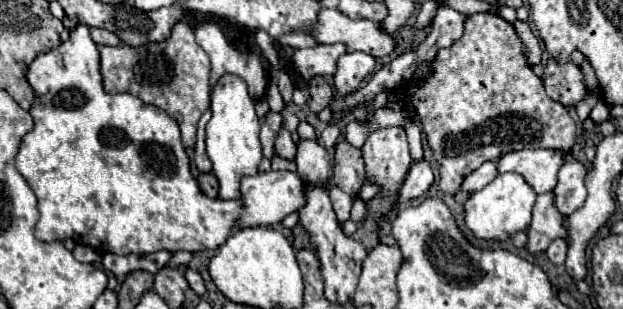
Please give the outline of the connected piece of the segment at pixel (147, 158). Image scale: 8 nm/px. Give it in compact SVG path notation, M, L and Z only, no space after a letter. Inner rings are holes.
M70 23L72 33L70 39L60 43L56 49L50 49L46 53L40 53L28 67L26 67L26 81L34 89L34 105L30 109L30 115L34 119L34 127L22 137L20 151L16 155L16 169L24 175L28 185L38 197L38 211L40 219L36 225L36 237L40 241L52 243L52 241L64 241L64 239L74 239L80 245L88 245L96 249L98 253L116 253L116 255L150 255L156 251L190 251L196 253L200 249L216 249L220 247L236 227L256 227L256 225L274 225L280 223L288 213L298 211L304 205L304 185L296 173L290 171L266 171L258 173L252 177L242 179L242 201L222 201L222 199L210 199L204 193L200 193L196 179L190 175L190 159L186 155L186 149L180 141L178 133L178 123L168 115L162 113L156 105L146 105L138 97L128 95L128 93L118 93L118 95L108 95L102 87L102 73L100 73L100 55L96 49L96 43L90 39L90 31L86 25L80 23Z

